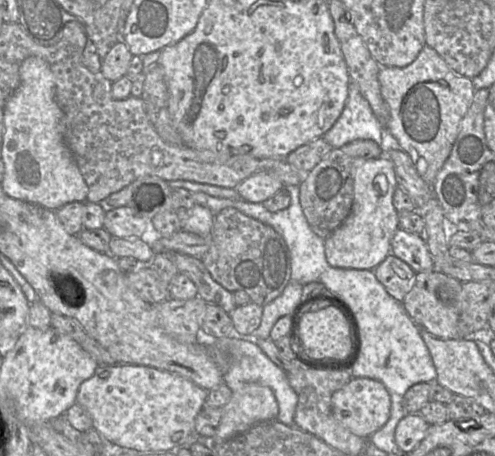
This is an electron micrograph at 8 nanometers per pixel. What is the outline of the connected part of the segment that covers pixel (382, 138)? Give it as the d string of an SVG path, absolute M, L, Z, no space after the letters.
M354 83L349 84L349 95L344 109L334 125L322 136L333 148L340 148L343 145L355 140L373 140L384 150L384 154L391 148L396 147L393 139L389 137L387 130L380 124L374 115L368 101L361 95Z

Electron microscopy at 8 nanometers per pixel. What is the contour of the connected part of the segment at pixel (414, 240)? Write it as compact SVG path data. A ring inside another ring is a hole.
M398 228L391 240L391 254L406 262L415 273L434 271L428 246L418 234Z

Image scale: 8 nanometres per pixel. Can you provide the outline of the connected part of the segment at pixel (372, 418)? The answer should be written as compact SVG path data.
M352 378L331 397L334 417L351 433L364 439L383 427L390 417L391 399L386 387L371 378Z

